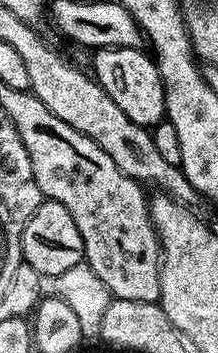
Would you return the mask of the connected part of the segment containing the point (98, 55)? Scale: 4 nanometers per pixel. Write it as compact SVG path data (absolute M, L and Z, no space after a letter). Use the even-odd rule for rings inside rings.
M132 46L131 48L96 49L93 58L93 76L119 104L119 109L127 115L127 120L135 120L135 124L152 128L165 118L165 89L163 80L159 76L156 61L144 49Z

